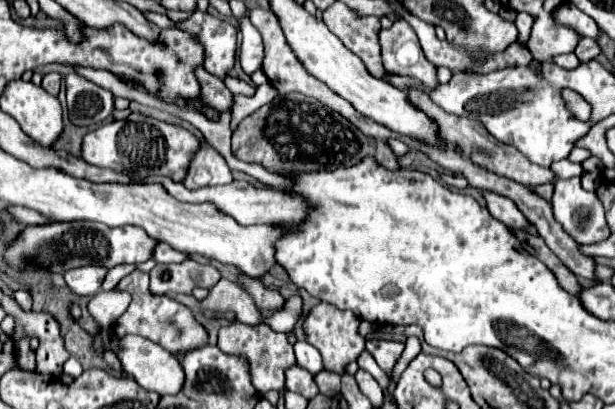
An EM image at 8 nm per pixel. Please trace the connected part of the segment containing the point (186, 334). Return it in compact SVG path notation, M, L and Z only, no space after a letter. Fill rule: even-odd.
M134 272L130 276L126 276L120 284L118 290L126 290L132 296L132 302L128 306L128 310L118 318L118 322L114 324L114 332L118 336L124 334L138 334L144 336L152 342L160 342L162 348L166 348L168 352L180 352L184 354L186 350L192 348L200 348L206 344L206 330L194 320L192 312L188 306L168 298L168 296L156 296L150 292L148 288L148 274L146 272Z

